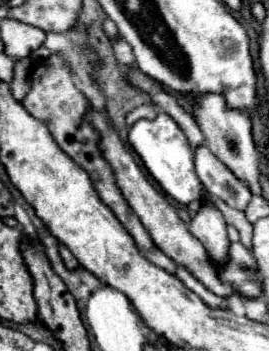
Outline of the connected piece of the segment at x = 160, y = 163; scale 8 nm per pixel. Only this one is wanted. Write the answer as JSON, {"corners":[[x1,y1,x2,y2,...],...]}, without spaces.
{"corners":[[159,111,155,119,139,119,129,131,129,143,141,157,141,161,147,167,147,171,151,173,151,177,163,187,163,191,167,195,171,195,175,201,179,201,183,205,187,205,195,199,201,199,203,185,199,183,197,173,195,173,193,149,173,117,169,117,165,111]]}

